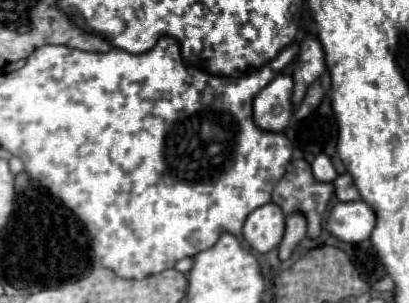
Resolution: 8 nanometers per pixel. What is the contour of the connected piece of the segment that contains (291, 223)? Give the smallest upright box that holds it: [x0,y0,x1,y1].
[278,213,306,261]

